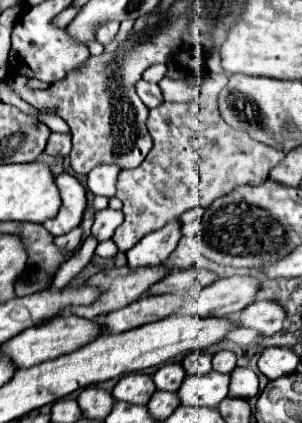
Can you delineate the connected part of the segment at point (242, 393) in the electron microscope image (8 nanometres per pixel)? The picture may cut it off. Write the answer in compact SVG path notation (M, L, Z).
M235 368L231 374L229 396L233 398L251 398L259 392L259 378L251 368Z

